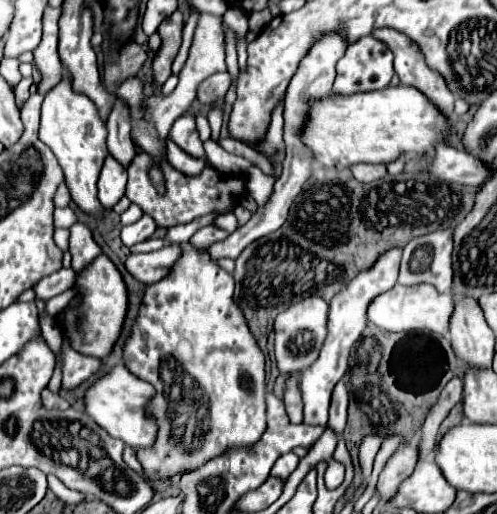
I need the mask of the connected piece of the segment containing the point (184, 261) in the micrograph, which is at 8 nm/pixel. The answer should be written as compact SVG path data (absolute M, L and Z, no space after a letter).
M194 246L182 248L184 254L174 264L170 276L146 288L134 332L124 346L126 368L156 388L148 412L158 420L158 444L148 450L138 450L144 476L150 480L170 478L178 470L190 472L210 460L210 456L226 452L230 446L254 444L266 430L264 354L234 304L234 280L204 250Z

